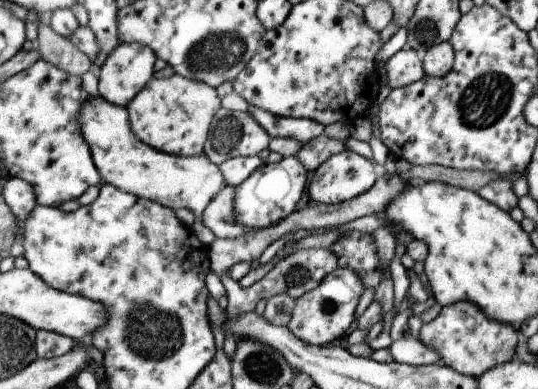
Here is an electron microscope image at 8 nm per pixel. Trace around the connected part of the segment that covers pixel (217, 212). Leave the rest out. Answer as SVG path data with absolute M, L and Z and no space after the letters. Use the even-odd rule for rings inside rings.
M225 186L211 202L207 204L201 216L202 224L216 239L235 238L247 232L255 232L258 228L239 226L235 222L235 214L231 212L233 206L233 186Z

